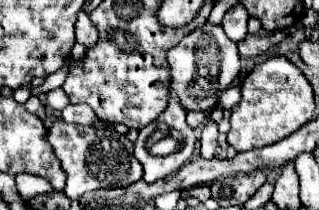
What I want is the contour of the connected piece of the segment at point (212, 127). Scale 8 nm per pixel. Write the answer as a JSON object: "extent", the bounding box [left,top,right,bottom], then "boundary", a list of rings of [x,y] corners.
{"extent":[200,122,218,160],"boundary":[[[206,122],[204,128],[202,128],[202,134],[200,134],[200,156],[210,160],[214,158],[214,152],[216,152],[216,136],[218,136],[218,126],[214,122]]]}

